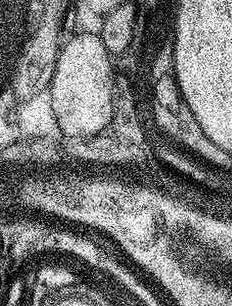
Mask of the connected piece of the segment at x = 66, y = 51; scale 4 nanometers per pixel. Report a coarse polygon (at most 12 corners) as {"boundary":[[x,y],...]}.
{"boundary":[[96,32],[60,46],[51,104],[69,136],[109,117],[111,69]]}

